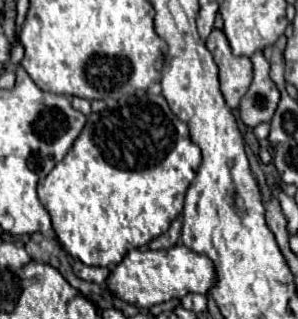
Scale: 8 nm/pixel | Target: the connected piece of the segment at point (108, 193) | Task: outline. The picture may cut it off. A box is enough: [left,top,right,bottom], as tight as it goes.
[37,91,201,267]

